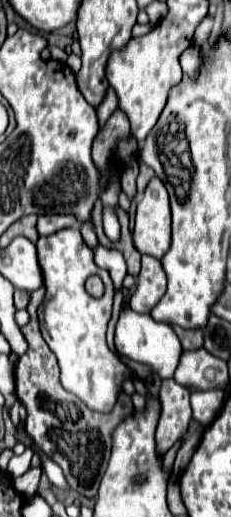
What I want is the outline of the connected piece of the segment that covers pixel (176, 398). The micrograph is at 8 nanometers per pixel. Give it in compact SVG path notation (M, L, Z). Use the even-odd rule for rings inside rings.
M173 379L163 381L161 393L159 393L163 411L157 427L157 449L159 453L167 453L173 443L183 437L189 429L189 423L193 419L191 415L191 405L189 405L189 391L185 391L181 385L177 385Z

